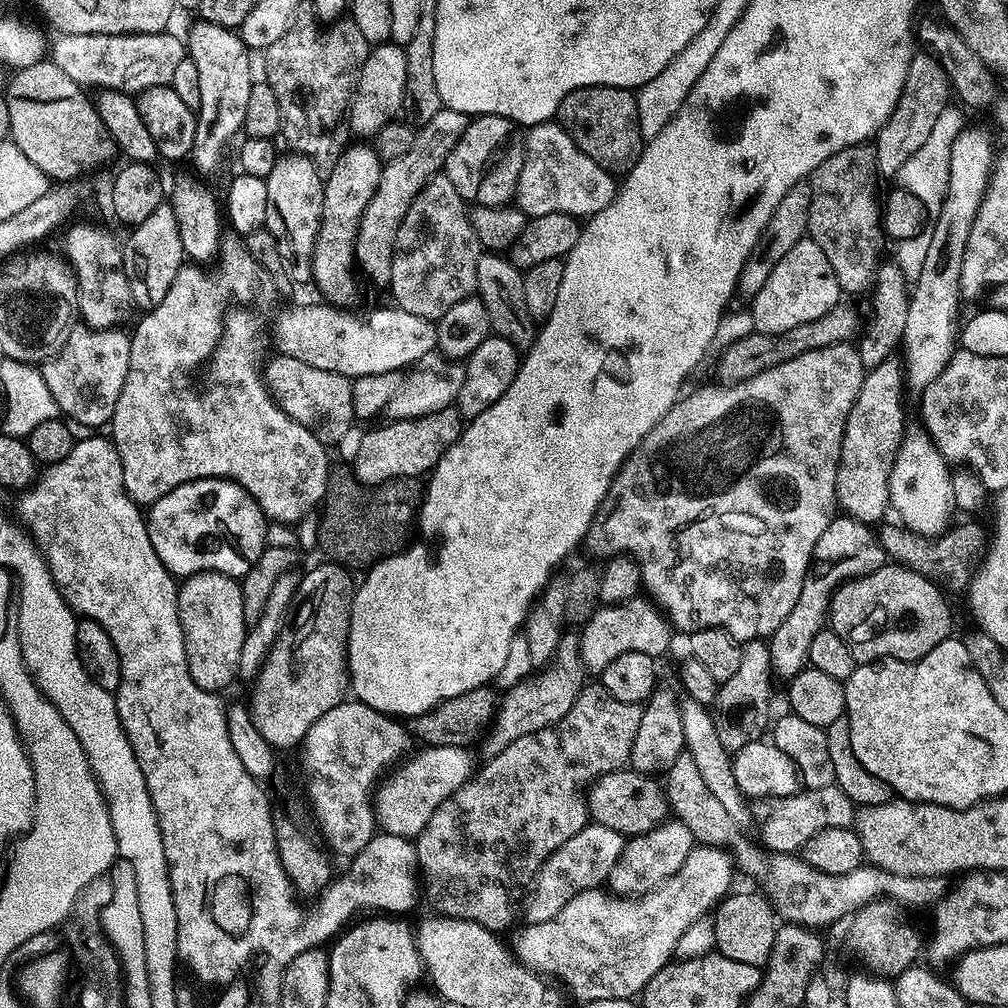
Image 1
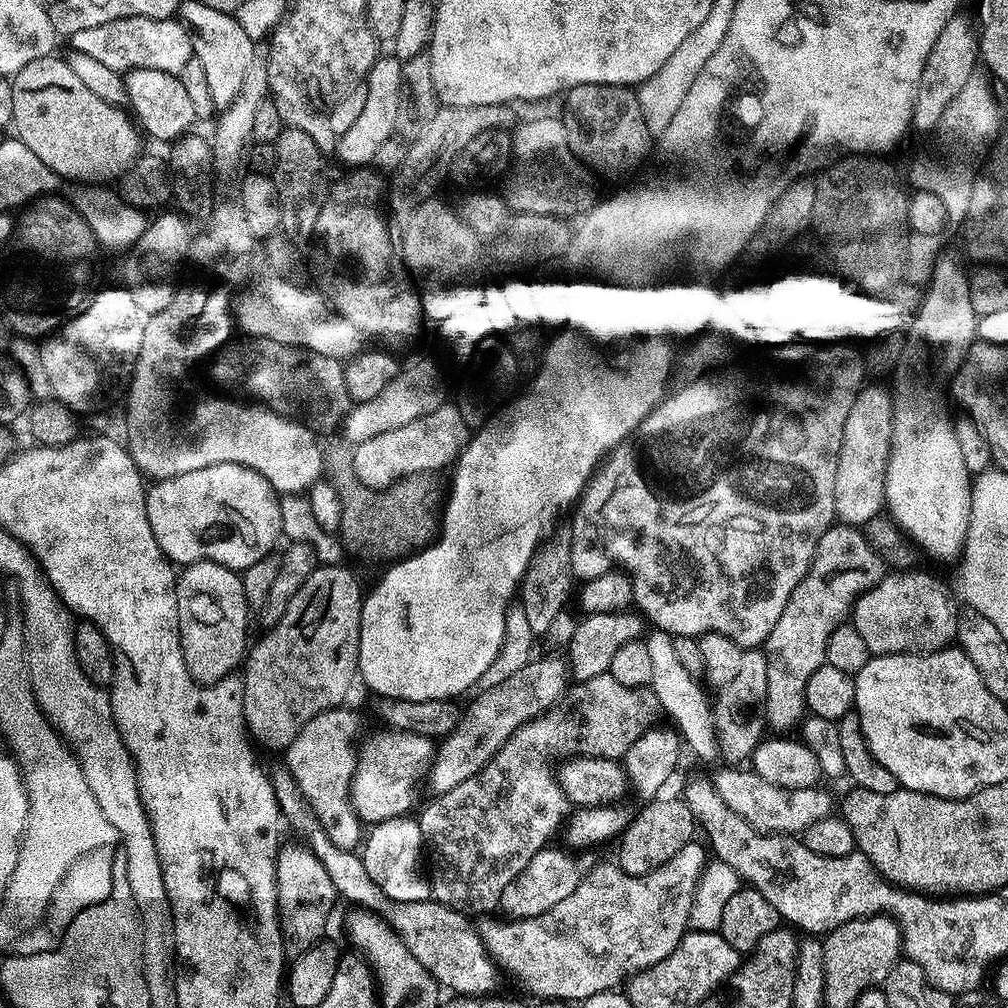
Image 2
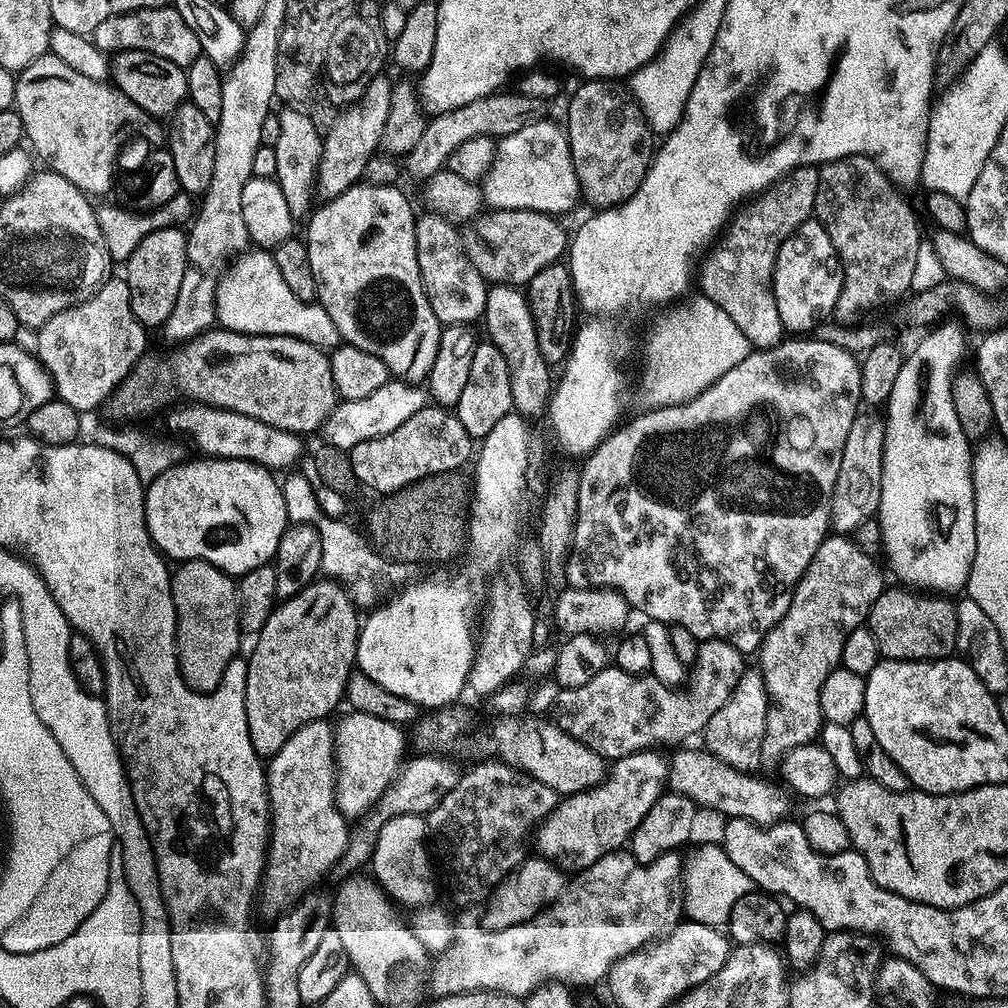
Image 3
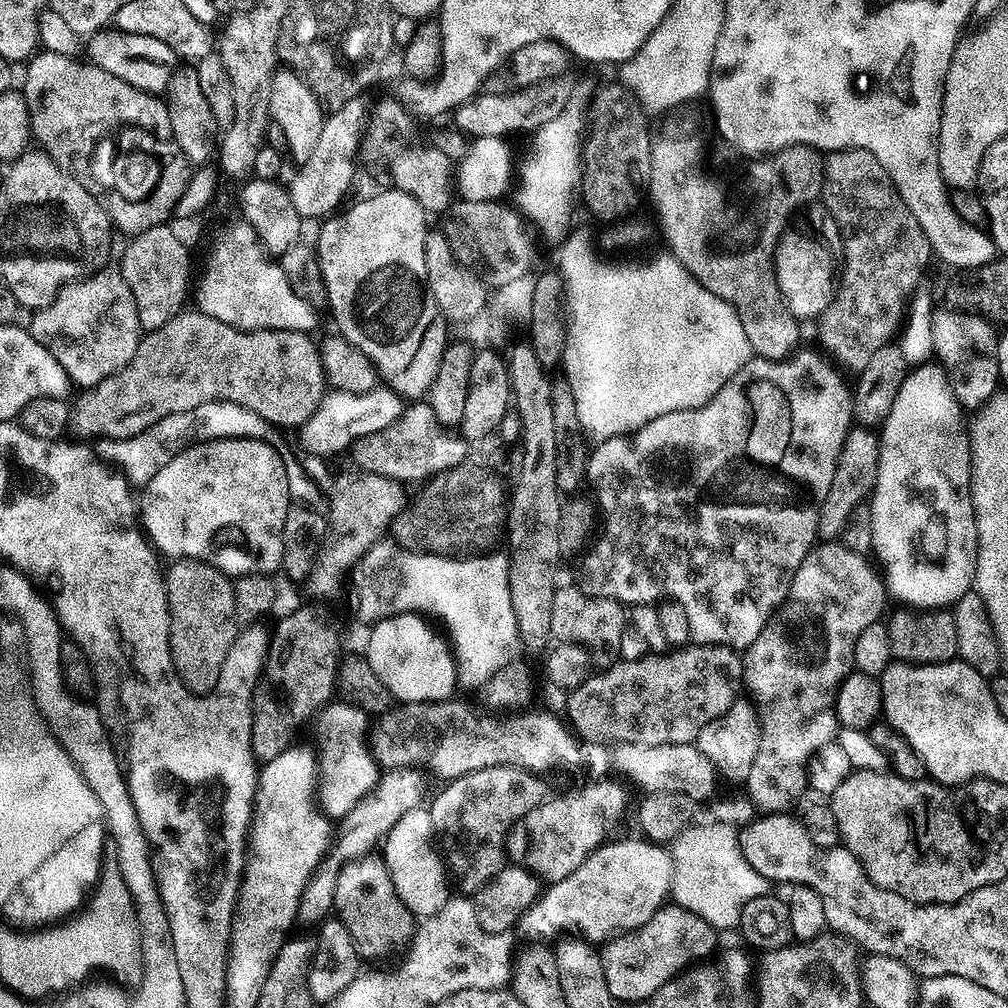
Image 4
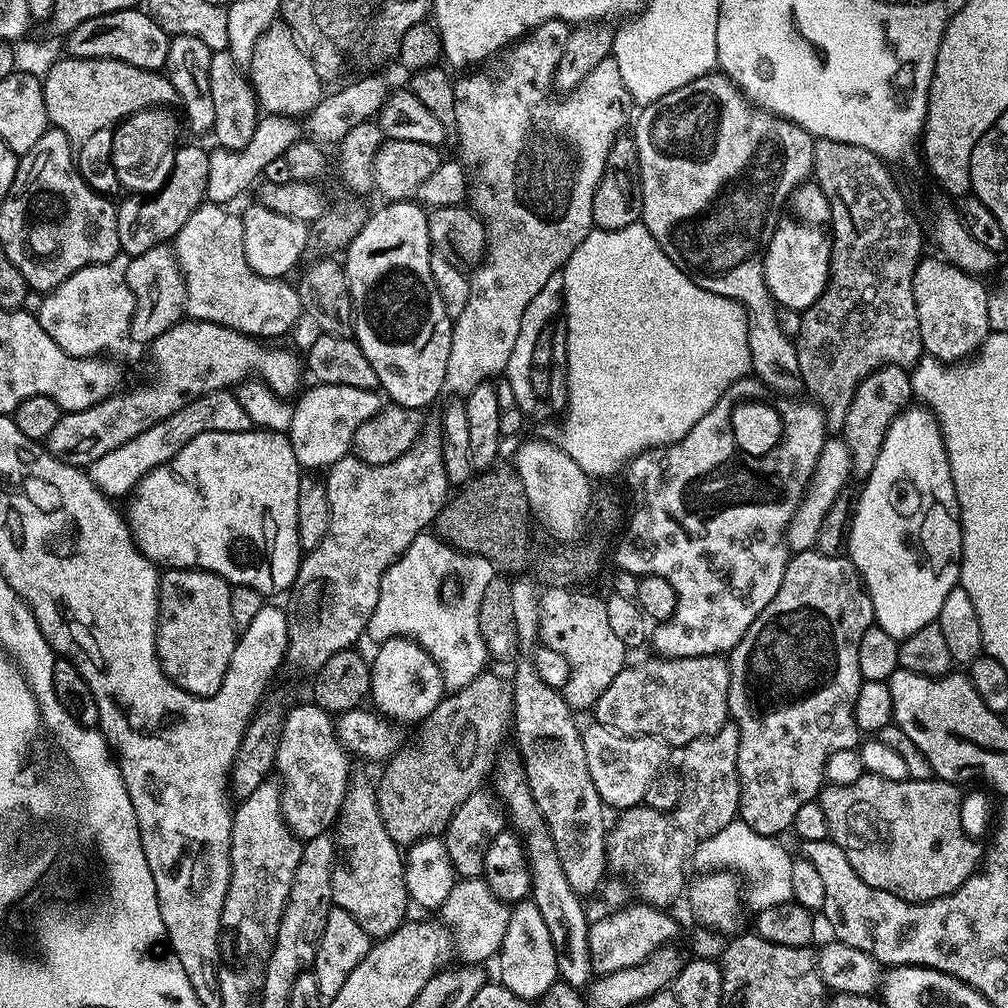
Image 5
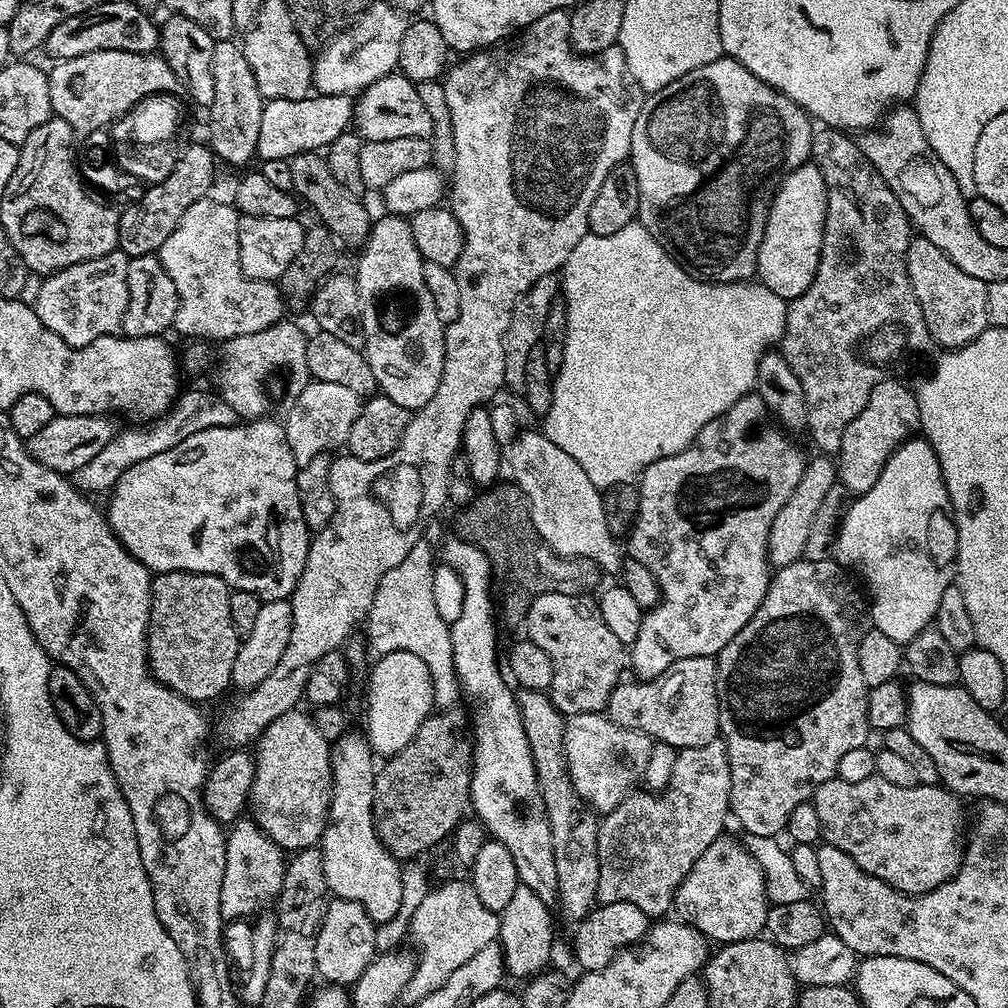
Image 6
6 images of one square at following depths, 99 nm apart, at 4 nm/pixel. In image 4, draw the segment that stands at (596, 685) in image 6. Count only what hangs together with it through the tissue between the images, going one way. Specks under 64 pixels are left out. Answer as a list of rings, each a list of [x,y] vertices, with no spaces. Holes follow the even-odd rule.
[[[579,586],[572,588],[557,587],[554,594],[554,602],[550,606],[550,630],[552,631],[552,640],[562,644],[580,644],[581,647],[588,650],[597,661],[601,660],[601,665],[607,666],[613,663],[614,657],[619,653],[622,634],[626,627],[626,608],[610,598],[594,598],[582,594]]]

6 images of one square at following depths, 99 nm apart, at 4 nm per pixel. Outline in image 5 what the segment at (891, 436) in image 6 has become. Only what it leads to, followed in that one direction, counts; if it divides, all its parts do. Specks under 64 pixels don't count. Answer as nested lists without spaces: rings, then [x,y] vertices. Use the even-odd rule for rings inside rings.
[[[898,364],[875,368],[860,383],[850,402],[850,410],[846,414],[842,429],[843,439],[848,441],[848,449],[852,451],[852,464],[857,473],[866,474],[872,469],[878,458],[878,450],[882,450],[888,428],[896,415],[909,407],[911,400],[908,399],[913,399],[913,396],[911,375]]]

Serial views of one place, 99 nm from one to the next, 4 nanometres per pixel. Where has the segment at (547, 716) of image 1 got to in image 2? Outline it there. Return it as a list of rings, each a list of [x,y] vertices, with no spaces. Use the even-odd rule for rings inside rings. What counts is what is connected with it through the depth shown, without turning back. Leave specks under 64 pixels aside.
[[[548,655],[542,660],[533,658],[522,670],[510,674],[506,682],[498,686],[477,691],[472,701],[460,713],[458,726],[450,735],[439,741],[434,759],[426,772],[426,784],[433,788],[436,796],[462,786],[466,778],[474,778],[498,754],[500,747],[524,724],[537,716],[543,716],[550,708],[556,707],[570,684],[570,673],[565,661],[557,655]]]

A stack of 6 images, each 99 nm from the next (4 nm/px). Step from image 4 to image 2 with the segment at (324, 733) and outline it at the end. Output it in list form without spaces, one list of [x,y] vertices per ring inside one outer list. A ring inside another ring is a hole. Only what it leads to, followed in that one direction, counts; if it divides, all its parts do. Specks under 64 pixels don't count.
[[[380,730],[358,748],[358,759],[352,779],[352,808],[365,825],[381,824],[395,816],[411,813],[416,783],[421,783],[434,759],[434,744],[422,734]]]

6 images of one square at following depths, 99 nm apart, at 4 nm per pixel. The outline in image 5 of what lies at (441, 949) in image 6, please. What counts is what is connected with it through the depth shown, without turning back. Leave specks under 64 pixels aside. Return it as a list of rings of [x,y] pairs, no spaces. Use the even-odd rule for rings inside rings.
[[[460,878],[452,885],[442,916],[455,936],[454,944],[459,956],[461,954],[467,965],[480,966],[487,956],[495,957],[499,953],[506,934],[506,922],[510,922],[510,908],[493,894],[484,878]]]

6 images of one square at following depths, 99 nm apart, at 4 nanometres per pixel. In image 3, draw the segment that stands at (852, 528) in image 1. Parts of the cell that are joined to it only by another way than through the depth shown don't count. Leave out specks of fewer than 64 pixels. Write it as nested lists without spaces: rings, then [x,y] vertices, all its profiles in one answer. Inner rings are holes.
[[[844,534],[829,535],[822,542],[822,546],[818,546],[814,558],[810,558],[810,566],[792,592],[792,601],[786,614],[782,614],[779,622],[765,634],[764,641],[758,649],[758,667],[768,691],[768,713],[766,734],[762,738],[761,765],[779,765],[787,752],[803,744],[813,743],[819,737],[822,727],[822,682],[826,682],[833,670],[841,667],[842,646],[846,646],[846,638],[867,621],[868,611],[886,587],[884,576],[876,563],[873,557],[867,556],[856,545],[855,539]]]

